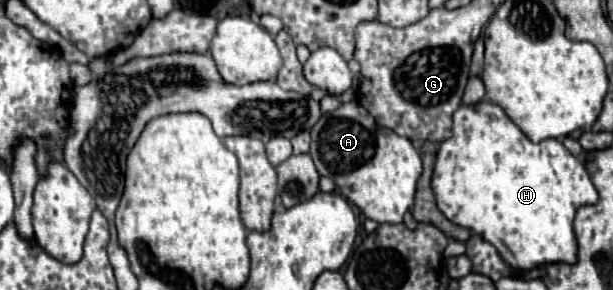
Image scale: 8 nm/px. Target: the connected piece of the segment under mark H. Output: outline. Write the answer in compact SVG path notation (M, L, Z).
M485 100L475 106L461 106L453 114L453 136L443 140L437 152L433 192L439 210L447 220L481 234L483 240L497 248L501 260L515 270L533 270L535 266L543 264L575 264L575 212L581 206L597 202L597 190L585 170L583 160L575 158L555 138L537 144L531 142L497 104Z

